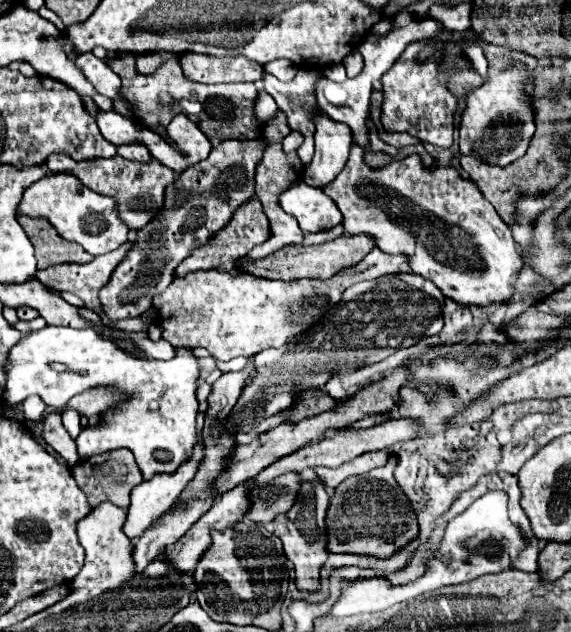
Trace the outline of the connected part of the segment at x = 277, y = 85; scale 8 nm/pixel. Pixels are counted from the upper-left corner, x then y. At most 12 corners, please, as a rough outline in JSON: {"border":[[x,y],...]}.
{"border":[[299,68],[280,83],[264,73],[266,91],[286,111],[290,129],[304,135],[298,155],[314,155],[318,71]]}

